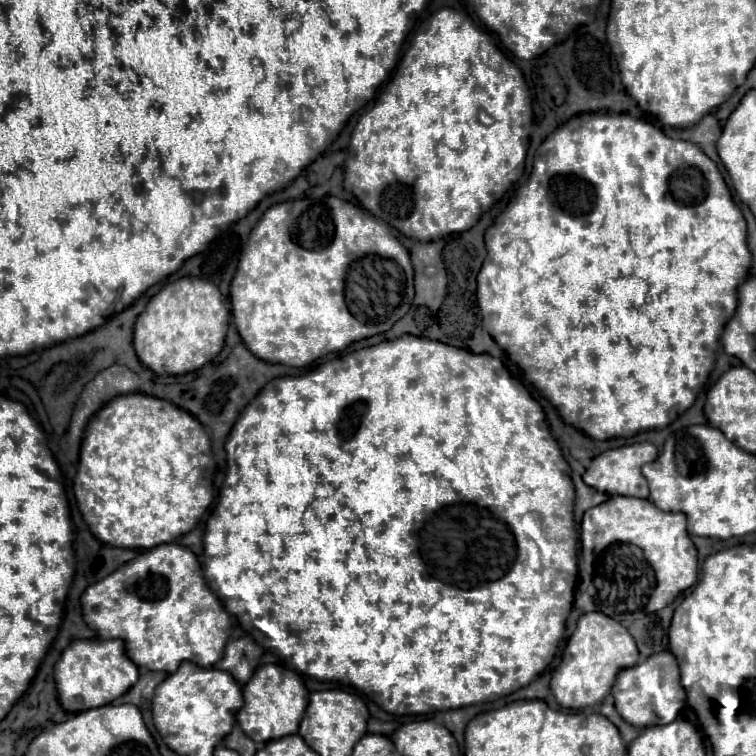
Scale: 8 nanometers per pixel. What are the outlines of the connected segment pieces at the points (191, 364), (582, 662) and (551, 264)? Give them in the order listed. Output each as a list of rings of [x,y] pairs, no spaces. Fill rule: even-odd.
[[[186,276],[166,284],[150,298],[134,324],[134,350],[144,366],[160,376],[180,376],[202,368],[224,346],[228,330],[228,308],[212,282]]]
[[[588,612],[580,616],[578,626],[562,652],[562,660],[550,680],[550,690],[562,708],[580,710],[586,706],[594,706],[600,704],[610,692],[616,674],[622,668],[636,666],[636,662],[638,648],[628,630],[606,614]]]
[[[609,111],[574,116],[542,142],[528,184],[518,188],[508,208],[486,230],[484,242],[488,254],[478,272],[476,288],[484,328],[510,356],[510,360],[522,368],[526,380],[532,382],[558,408],[564,422],[594,440],[614,436],[628,438],[644,430],[666,428],[674,418],[684,414],[694,404],[714,368],[718,338],[724,324],[734,314],[738,304],[736,290],[740,282],[746,280],[752,262],[746,244],[746,220],[740,208],[734,204],[716,164],[692,142],[668,138],[650,122],[636,120],[630,114]]]

